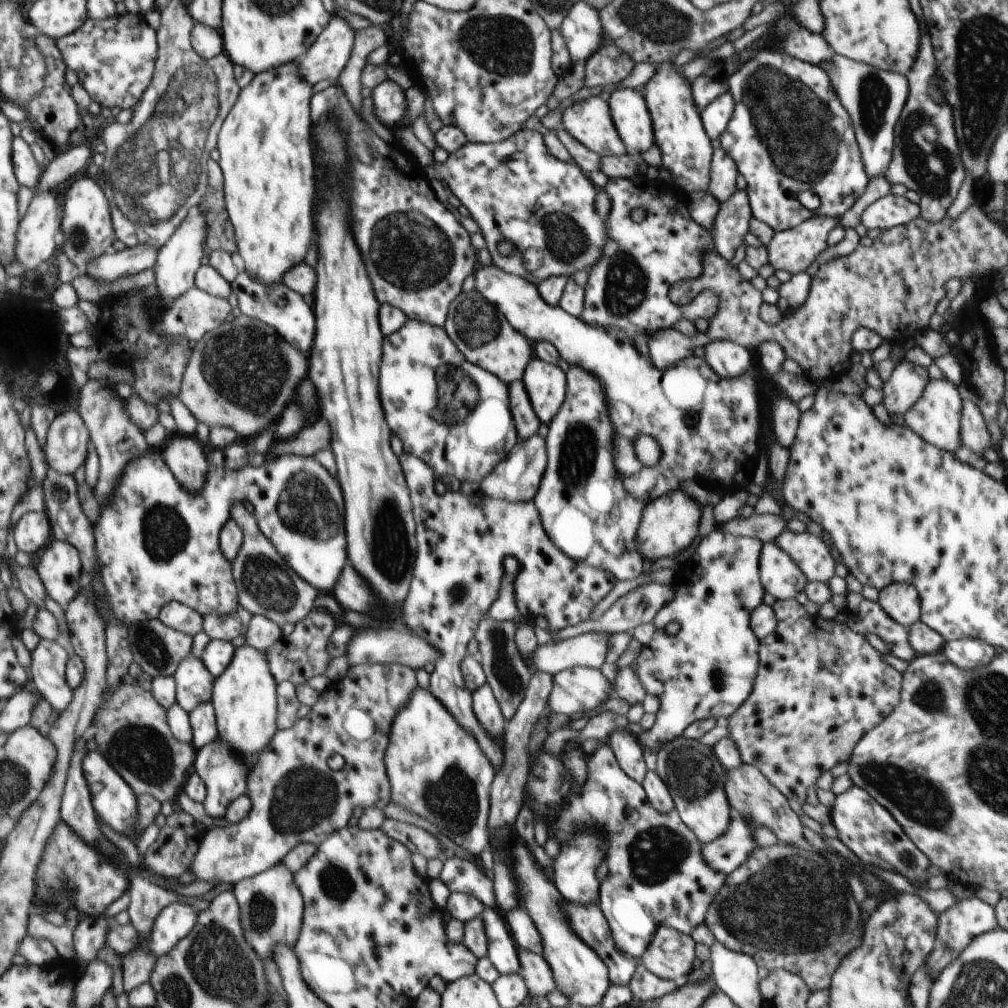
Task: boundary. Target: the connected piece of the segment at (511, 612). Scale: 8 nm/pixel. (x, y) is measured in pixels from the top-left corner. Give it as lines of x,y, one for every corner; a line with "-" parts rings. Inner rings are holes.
512,557
504,560
504,576
500,584
498,598
490,605
488,616
498,622
516,621
520,618
514,602
514,581
518,571
518,561

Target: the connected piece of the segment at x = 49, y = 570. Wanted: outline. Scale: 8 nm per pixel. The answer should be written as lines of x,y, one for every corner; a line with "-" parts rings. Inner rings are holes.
54,540
46,552
41,556
41,559
36,566
44,588
47,594
54,600
59,601
59,604
66,608
70,604
70,599
75,597
81,588
79,581
84,577
79,552
68,542

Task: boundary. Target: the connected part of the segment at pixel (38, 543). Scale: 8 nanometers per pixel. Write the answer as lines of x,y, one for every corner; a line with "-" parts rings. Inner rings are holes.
44,510
21,512
17,516
12,536
14,536
12,541
14,550
35,554
36,550
42,548
50,538
50,522

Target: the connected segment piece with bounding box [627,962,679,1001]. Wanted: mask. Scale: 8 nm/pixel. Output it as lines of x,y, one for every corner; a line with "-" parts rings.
641,962
638,963
634,976
627,986
630,988
634,999
642,1001
662,998
679,987
673,980
666,980
652,974

